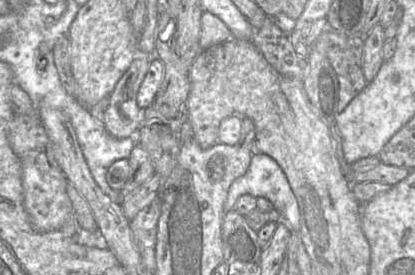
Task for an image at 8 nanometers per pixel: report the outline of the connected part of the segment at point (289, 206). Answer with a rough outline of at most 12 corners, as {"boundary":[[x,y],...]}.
{"boundary":[[254,153],[231,184],[225,210],[244,194],[268,199],[291,232],[300,229],[297,198],[270,156]]}

